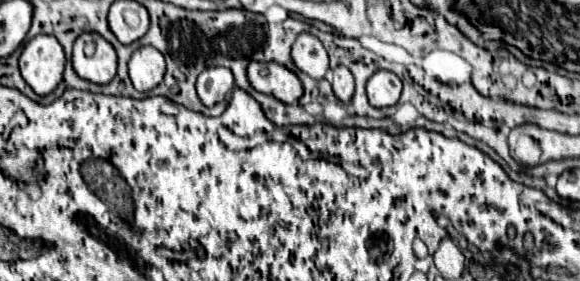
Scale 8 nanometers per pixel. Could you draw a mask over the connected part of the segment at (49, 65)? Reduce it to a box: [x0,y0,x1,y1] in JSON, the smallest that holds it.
[19,36,65,96]

